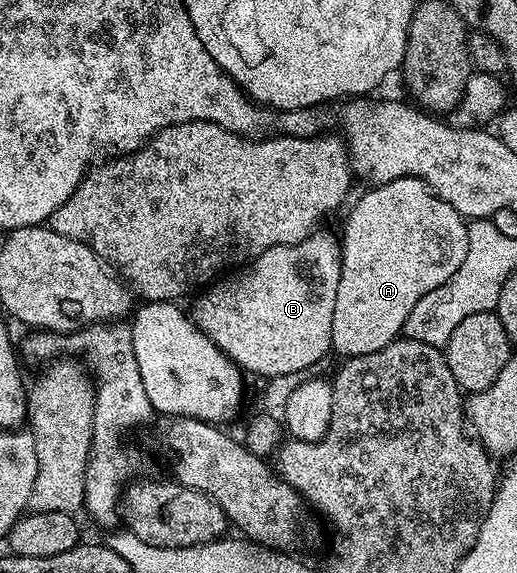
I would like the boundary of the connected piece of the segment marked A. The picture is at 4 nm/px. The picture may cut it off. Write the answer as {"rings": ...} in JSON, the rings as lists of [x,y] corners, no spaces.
{"rings":[[[396,178],[370,188],[351,209],[341,234],[341,265],[331,329],[332,348],[343,358],[377,352],[397,338],[414,305],[458,271],[469,249],[468,223],[449,202],[433,194],[424,180]]]}

